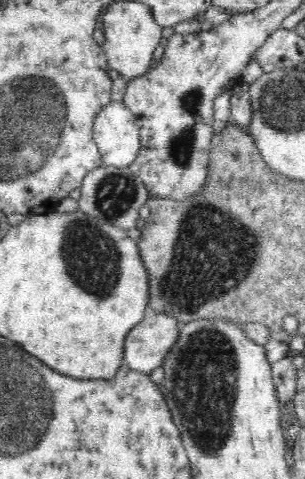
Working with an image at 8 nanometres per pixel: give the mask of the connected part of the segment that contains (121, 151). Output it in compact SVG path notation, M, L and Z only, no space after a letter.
M109 101L94 118L92 139L103 165L128 167L140 147L136 118L122 101Z

